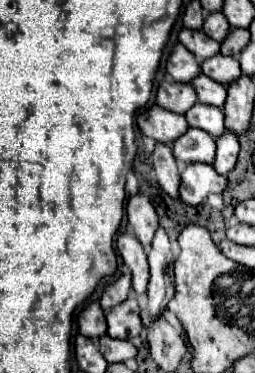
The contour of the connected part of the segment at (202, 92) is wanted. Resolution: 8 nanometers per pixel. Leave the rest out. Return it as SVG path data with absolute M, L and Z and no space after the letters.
M199 74L199 78L193 80L193 88L195 88L197 100L201 104L211 104L211 106L223 108L225 100L227 100L227 88L223 84L209 80L205 74Z

